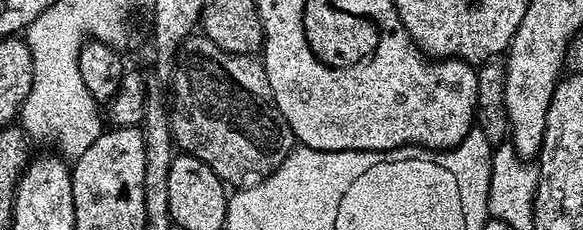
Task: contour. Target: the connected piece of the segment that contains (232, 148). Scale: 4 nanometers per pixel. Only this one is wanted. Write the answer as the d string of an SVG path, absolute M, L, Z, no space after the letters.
M193 35L187 37L180 48L176 51L176 64L172 66L172 76L170 78L172 84L172 101L170 97L170 116L172 118L172 139L177 150L194 155L198 159L202 159L202 163L206 163L206 167L210 167L210 171L214 171L214 175L218 175L225 186L228 187L247 187L256 185L260 181L270 176L270 174L287 159L288 154L294 148L294 138L290 127L286 123L286 119L282 119L282 115L278 111L278 107L272 98L270 91L270 79L266 79L266 71L263 64L255 56L246 53L231 53L230 51L222 51L222 47L203 35Z

